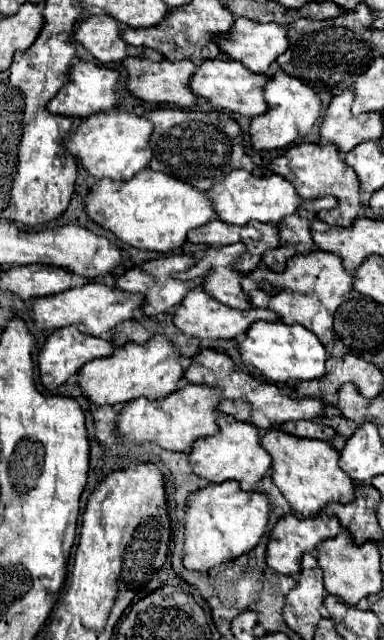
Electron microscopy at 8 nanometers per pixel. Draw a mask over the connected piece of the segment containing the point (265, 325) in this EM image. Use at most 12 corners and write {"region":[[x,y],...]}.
{"region":[[254,321],[236,341],[266,381],[324,375],[328,353],[302,325]]}

